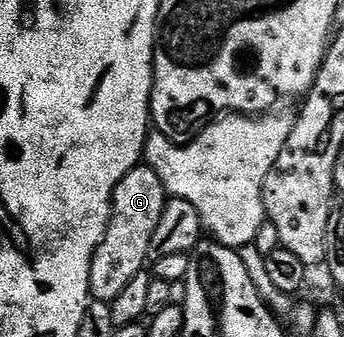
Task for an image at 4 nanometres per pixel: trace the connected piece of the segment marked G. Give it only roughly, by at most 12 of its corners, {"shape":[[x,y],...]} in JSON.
{"shape":[[139,165],[119,181],[89,294],[112,303],[150,262],[165,187]]}

